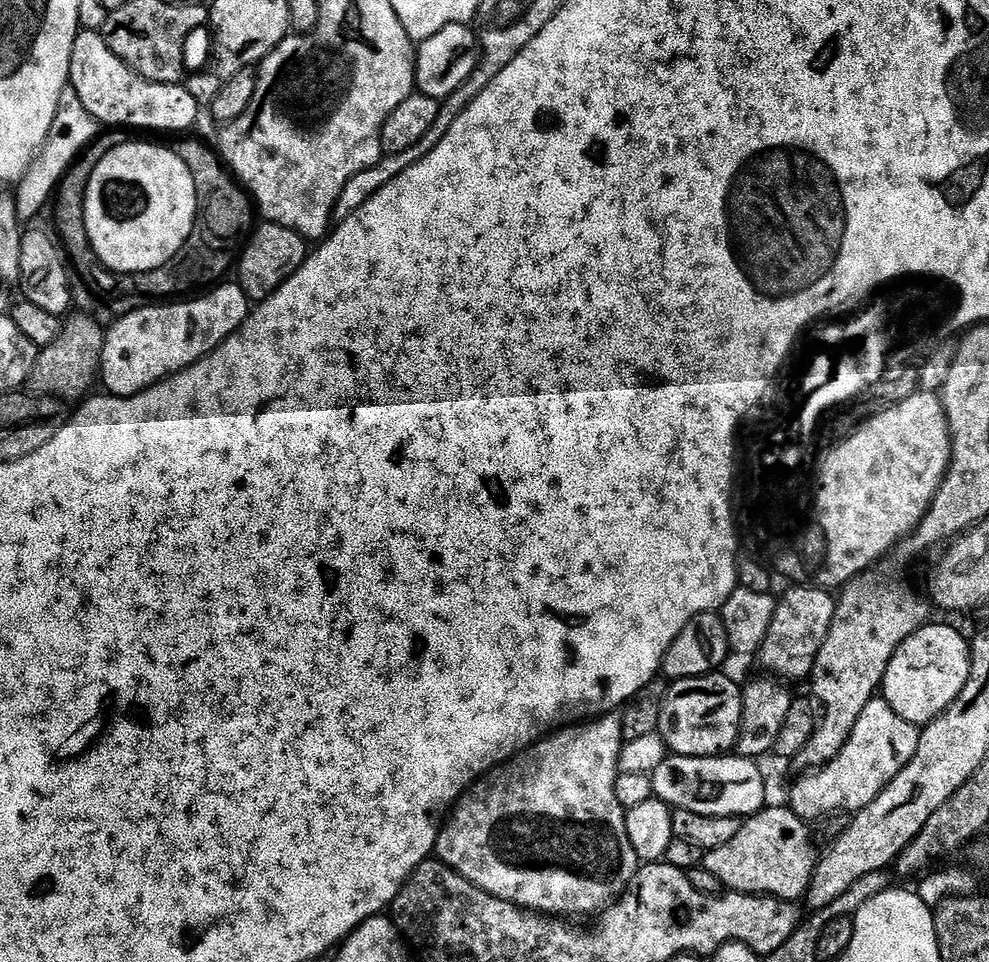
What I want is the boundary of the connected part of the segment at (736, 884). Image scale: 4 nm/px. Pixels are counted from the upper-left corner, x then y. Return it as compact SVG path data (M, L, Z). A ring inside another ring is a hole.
M765 807L743 821L739 834L726 846L711 849L704 868L733 892L750 892L761 896L777 896L779 900L799 901L812 886L816 867L820 865L822 848L816 845L813 825L803 820L791 807Z

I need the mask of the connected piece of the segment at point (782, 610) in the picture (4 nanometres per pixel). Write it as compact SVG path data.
M810 584L792 586L784 597L779 597L774 622L758 653L758 660L772 671L769 673L789 676L792 680L811 677L816 656L822 650L822 642L826 642L836 617L837 603L837 597L829 589Z

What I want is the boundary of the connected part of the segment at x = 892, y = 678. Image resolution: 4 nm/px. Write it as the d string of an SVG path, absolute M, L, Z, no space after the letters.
M929 622L902 642L888 663L882 685L883 699L889 701L902 719L917 726L937 720L962 694L972 674L972 649L964 637L948 624Z

